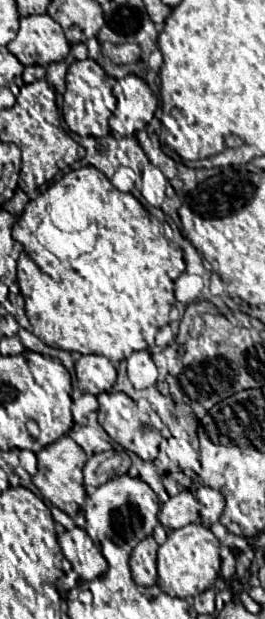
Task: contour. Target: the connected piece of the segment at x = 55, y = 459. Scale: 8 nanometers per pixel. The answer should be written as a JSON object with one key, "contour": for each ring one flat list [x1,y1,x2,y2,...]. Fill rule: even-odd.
{"contour":[[63,436,57,442,45,446,37,454,37,460,39,460,39,472,33,476,33,484,41,490,41,494,53,506,63,510,67,516,75,518,77,512,83,508,85,498,87,498,85,484,83,484,83,470,81,470,85,466,85,462,87,462,85,452,69,436]]}

